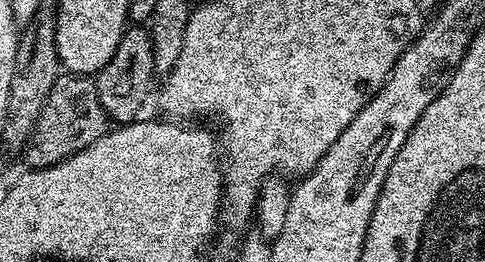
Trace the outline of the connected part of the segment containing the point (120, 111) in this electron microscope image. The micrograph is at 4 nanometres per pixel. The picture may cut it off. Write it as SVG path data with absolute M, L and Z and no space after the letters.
M141 26L126 27L119 46L115 46L115 54L111 54L111 62L107 62L95 76L97 97L110 121L118 125L131 124L142 115L141 107L149 96L153 76L153 43L148 31Z

